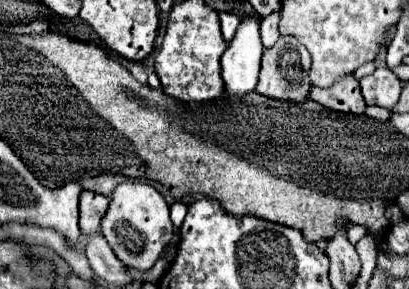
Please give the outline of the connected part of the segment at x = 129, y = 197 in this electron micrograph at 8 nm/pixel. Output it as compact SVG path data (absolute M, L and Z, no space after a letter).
M142 182L118 184L110 198L108 212L102 218L100 230L106 236L106 240L110 242L114 254L128 268L146 272L156 264L164 246L172 238L172 222L170 222L168 204L166 204L164 196L150 184L142 184Z

